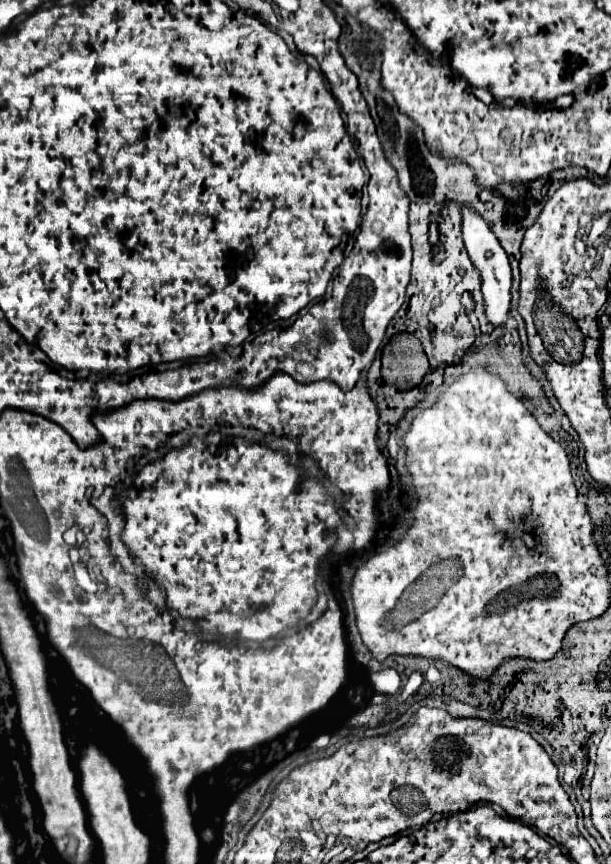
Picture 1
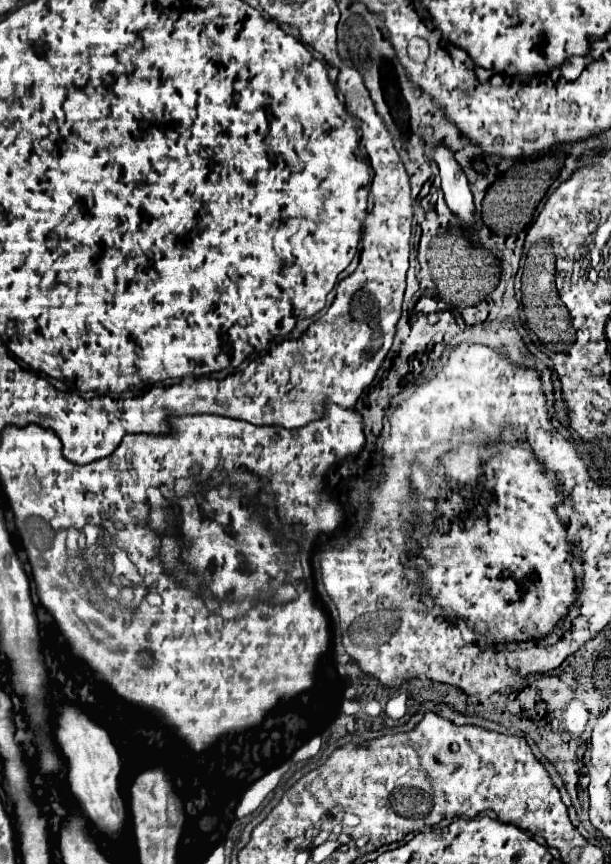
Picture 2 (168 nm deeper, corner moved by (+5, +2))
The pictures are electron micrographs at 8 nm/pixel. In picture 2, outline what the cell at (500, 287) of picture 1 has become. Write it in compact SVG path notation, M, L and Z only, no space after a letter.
M436 143L436 147L432 147L432 157L440 169L442 191L446 195L450 211L470 229L474 221L474 199L462 167L444 143Z

